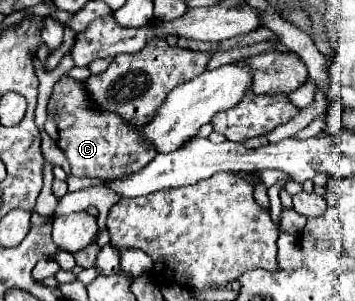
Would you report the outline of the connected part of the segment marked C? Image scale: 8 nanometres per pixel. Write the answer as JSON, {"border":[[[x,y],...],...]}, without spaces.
{"border":[[[64,74],[52,88],[52,96],[48,100],[48,114],[54,118],[58,126],[58,146],[64,152],[66,160],[70,162],[72,176],[86,176],[86,178],[118,178],[118,174],[130,174],[146,166],[154,156],[154,146],[142,140],[142,126],[132,126],[120,114],[96,108],[96,102],[90,98],[84,82],[78,82]]]}

